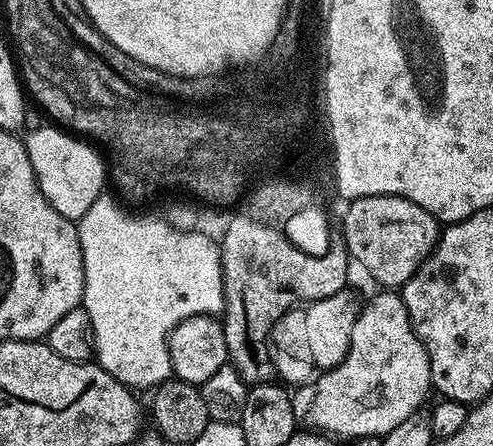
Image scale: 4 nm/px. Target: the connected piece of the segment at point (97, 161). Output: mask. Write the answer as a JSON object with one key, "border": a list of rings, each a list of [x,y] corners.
{"border":[[[49,126],[40,127],[28,137],[25,136],[28,159],[36,174],[37,185],[48,203],[61,216],[77,221],[92,207],[92,202],[103,194],[108,179],[106,163],[89,142],[57,126]]]}

